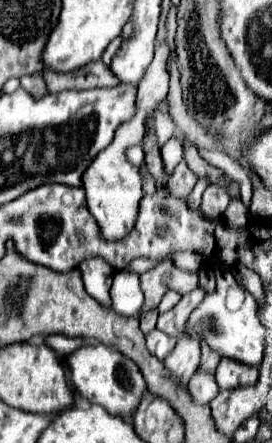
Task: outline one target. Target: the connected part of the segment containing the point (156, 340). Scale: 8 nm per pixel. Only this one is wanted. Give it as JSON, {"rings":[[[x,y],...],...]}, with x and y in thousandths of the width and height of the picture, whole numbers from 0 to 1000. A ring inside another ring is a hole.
{"rings":[[[592,745],[548,749],[548,754],[533,758],[533,767],[540,767],[540,790],[548,790],[570,808],[585,808],[585,813],[607,813],[614,799],[643,786],[643,772],[651,772],[651,763],[614,758],[614,754],[599,754]]]}

